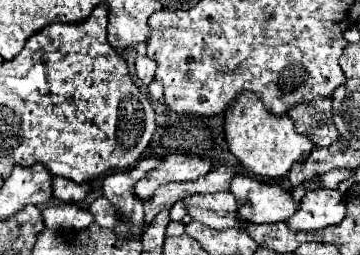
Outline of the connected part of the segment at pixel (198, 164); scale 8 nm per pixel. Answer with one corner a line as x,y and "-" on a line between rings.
171,154
159,168
151,170
145,178
135,184
135,194
143,202
153,196
153,192
169,182
187,182
205,176
213,168
211,158
201,158
195,154

